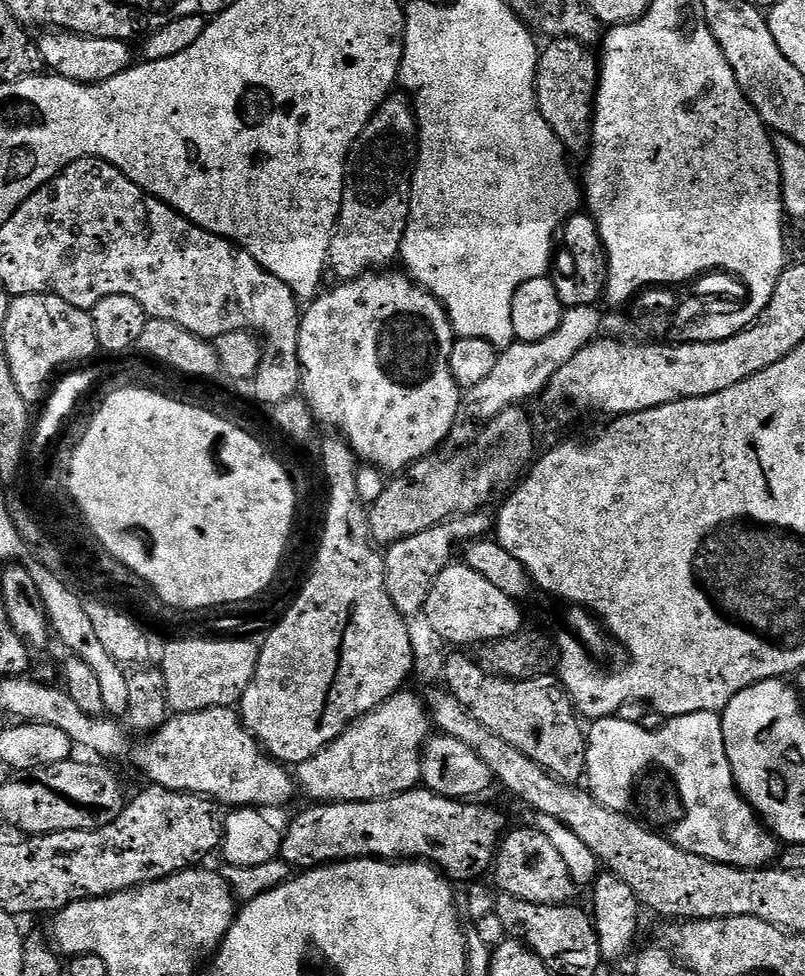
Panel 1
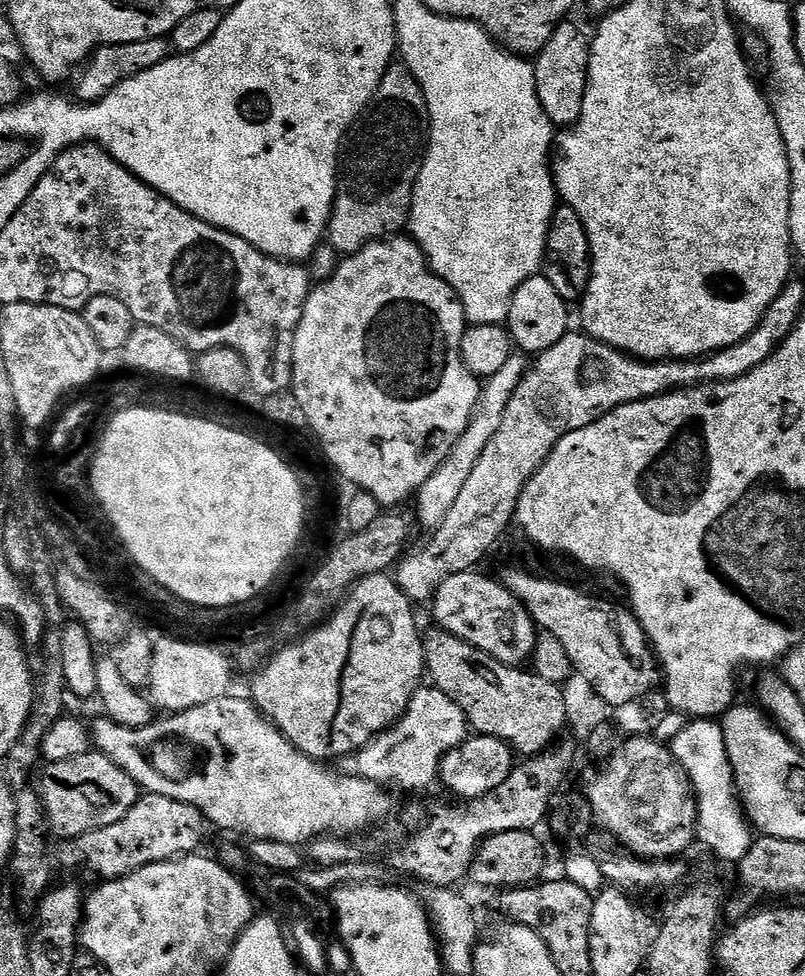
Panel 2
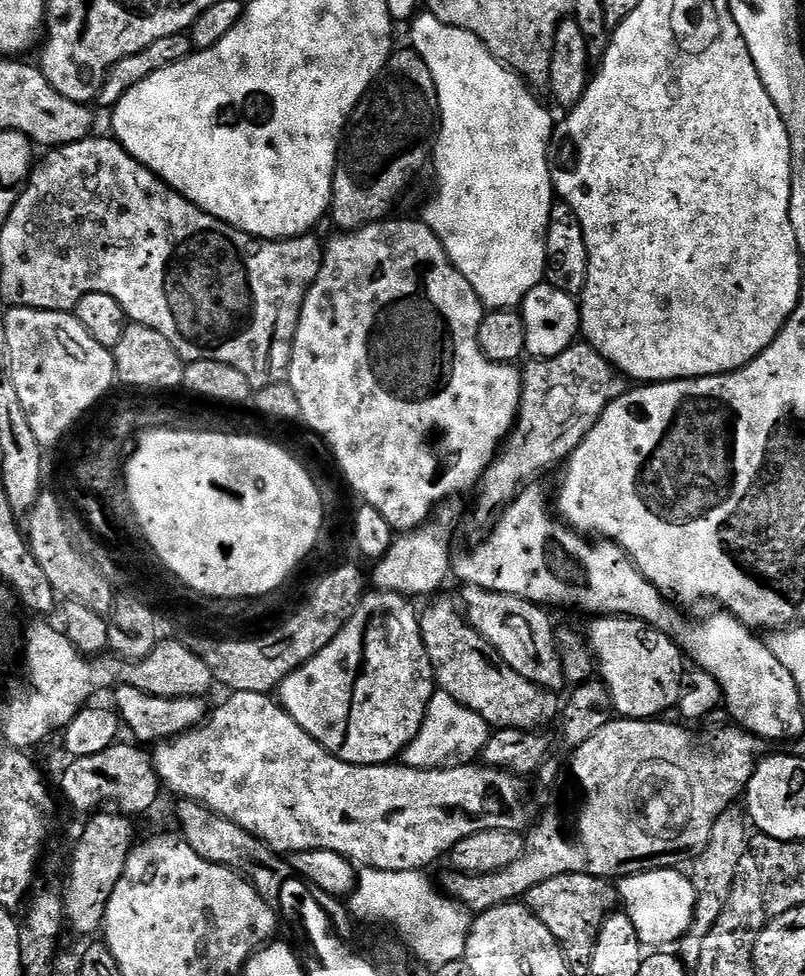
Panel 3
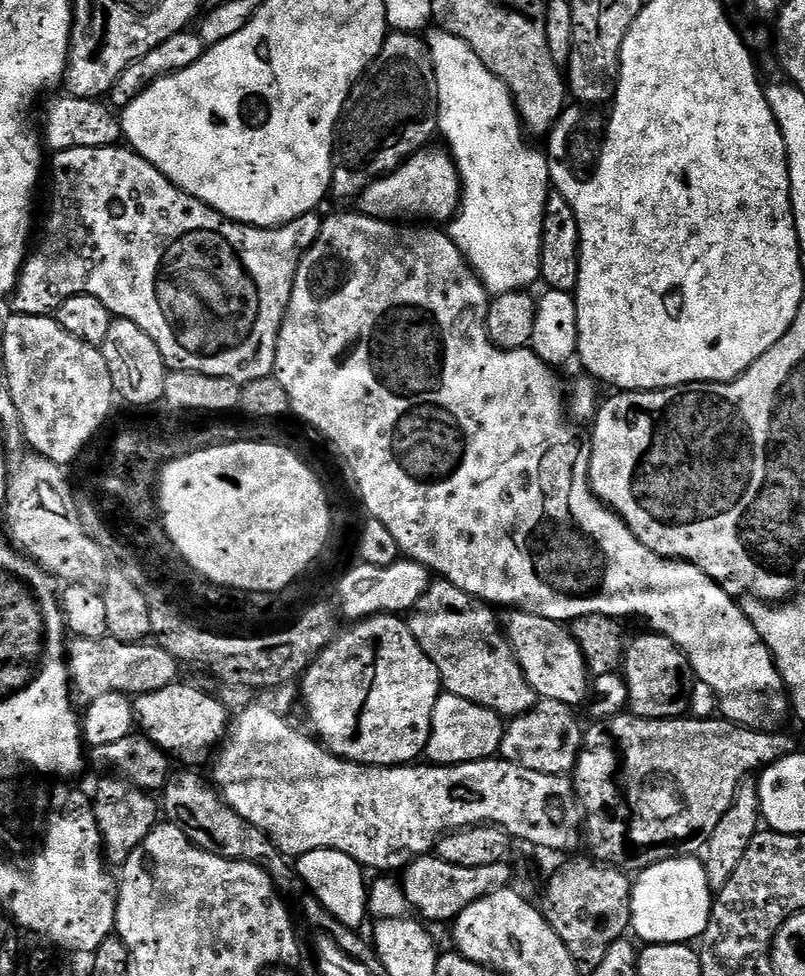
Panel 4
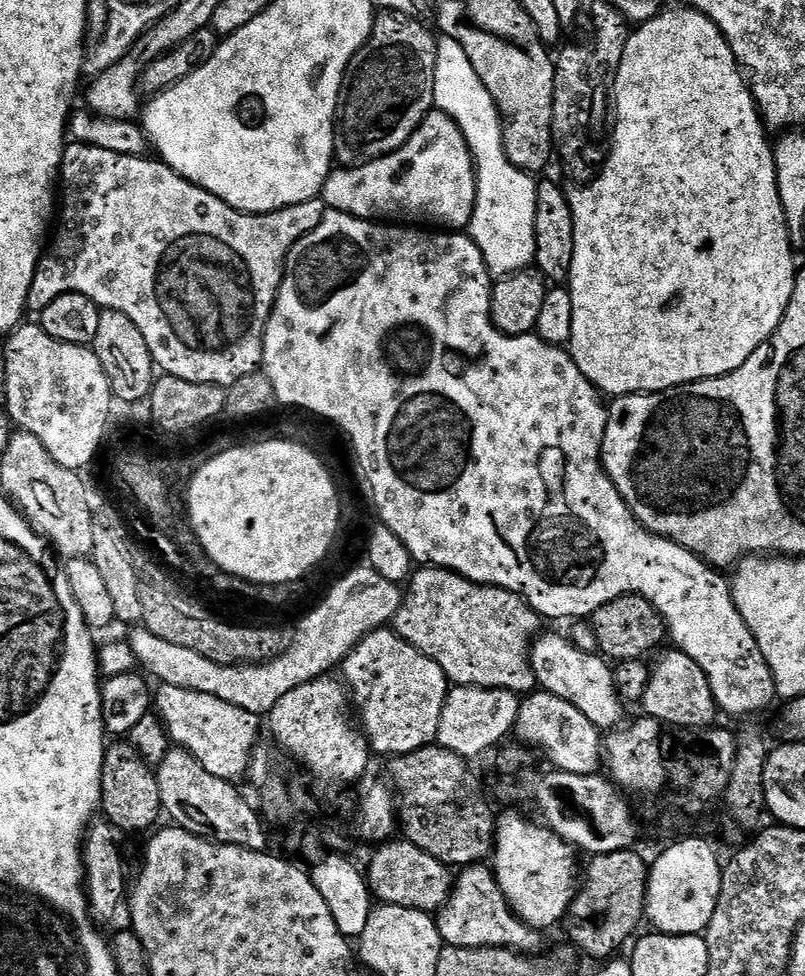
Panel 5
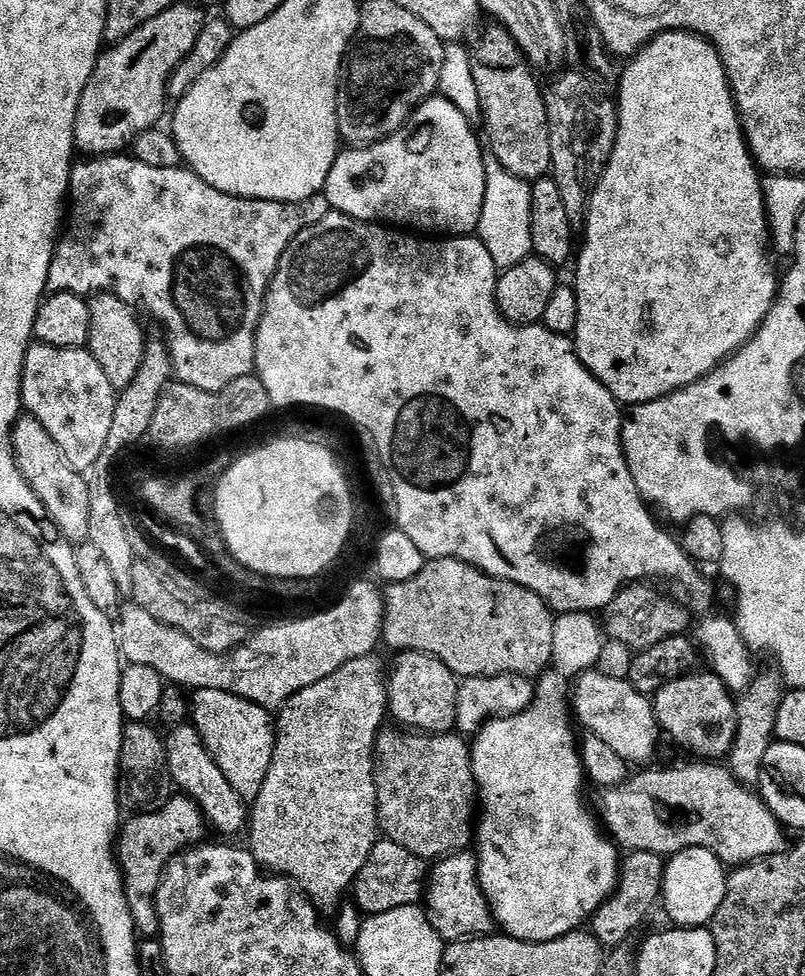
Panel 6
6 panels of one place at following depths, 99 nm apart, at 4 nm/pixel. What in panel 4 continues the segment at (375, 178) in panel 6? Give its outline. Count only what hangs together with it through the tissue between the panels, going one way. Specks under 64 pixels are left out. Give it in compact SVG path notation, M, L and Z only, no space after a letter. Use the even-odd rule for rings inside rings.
M429 146L409 156L399 168L372 181L358 197L359 211L376 220L393 222L451 221L460 207L460 172L443 147Z

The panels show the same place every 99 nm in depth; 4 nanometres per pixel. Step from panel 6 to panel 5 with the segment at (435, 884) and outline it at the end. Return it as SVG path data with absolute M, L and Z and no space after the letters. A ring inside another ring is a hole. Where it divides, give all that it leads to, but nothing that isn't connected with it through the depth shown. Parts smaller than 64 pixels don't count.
M487 863L469 864L455 877L450 898L434 916L441 941L450 948L510 948L525 954L541 951L541 933L520 920L502 894Z

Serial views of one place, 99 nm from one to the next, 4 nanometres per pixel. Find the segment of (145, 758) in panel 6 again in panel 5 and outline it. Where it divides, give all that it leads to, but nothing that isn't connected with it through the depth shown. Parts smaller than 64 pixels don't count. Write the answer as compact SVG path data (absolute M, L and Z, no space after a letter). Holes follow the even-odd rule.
M112 742L105 747L100 802L107 822L121 833L157 827L156 819L162 816L162 794L158 794L156 774L153 765L147 764L130 742Z

